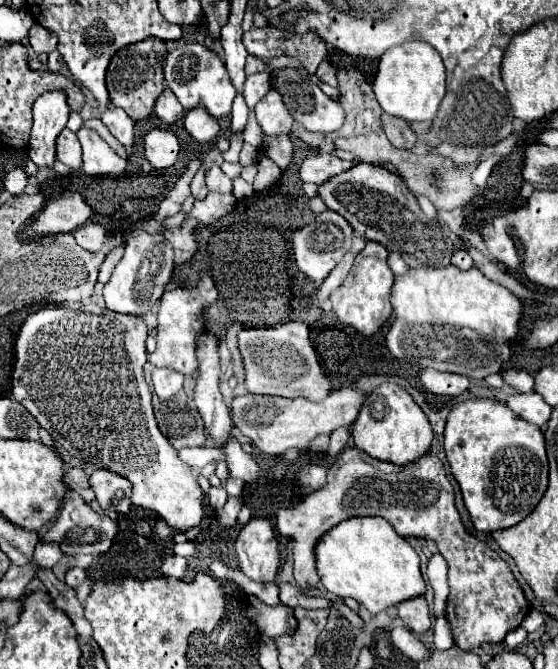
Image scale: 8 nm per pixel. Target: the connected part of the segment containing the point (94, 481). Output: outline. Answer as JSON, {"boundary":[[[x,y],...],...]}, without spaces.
{"boundary":[[[96,469],[90,475],[90,487],[96,493],[96,501],[102,509],[128,513],[130,509],[130,483],[106,469]]]}

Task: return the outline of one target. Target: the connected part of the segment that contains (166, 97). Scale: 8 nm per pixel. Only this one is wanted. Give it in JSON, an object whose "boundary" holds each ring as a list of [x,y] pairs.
{"boundary":[[[164,89],[162,95],[156,99],[154,113],[164,121],[164,123],[176,123],[178,119],[184,117],[184,107],[178,103],[176,95],[170,89]]]}

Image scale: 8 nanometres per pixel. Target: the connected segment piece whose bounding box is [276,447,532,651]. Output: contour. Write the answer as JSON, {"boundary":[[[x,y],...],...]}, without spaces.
{"boundary":[[[346,447],[338,461],[328,469],[328,483],[322,489],[310,493],[292,509],[280,509],[276,527],[294,541],[294,579],[302,589],[316,587],[320,581],[314,555],[320,535],[352,517],[384,517],[398,535],[424,537],[440,545],[440,553],[450,567],[446,617],[452,627],[454,643],[460,649],[472,651],[482,643],[502,643],[506,633],[516,629],[530,611],[532,605],[524,597],[508,563],[484,541],[464,529],[454,507],[452,485],[446,479],[438,457],[424,455],[408,467],[398,467],[372,459],[356,447]]]}

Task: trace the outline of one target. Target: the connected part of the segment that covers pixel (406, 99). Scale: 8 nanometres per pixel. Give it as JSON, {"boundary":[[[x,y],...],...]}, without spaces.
{"boundary":[[[410,41],[396,47],[390,47],[378,63],[378,73],[374,79],[374,95],[380,107],[400,119],[406,121],[432,121],[440,101],[446,93],[446,77],[444,77],[444,63],[428,43]]]}

